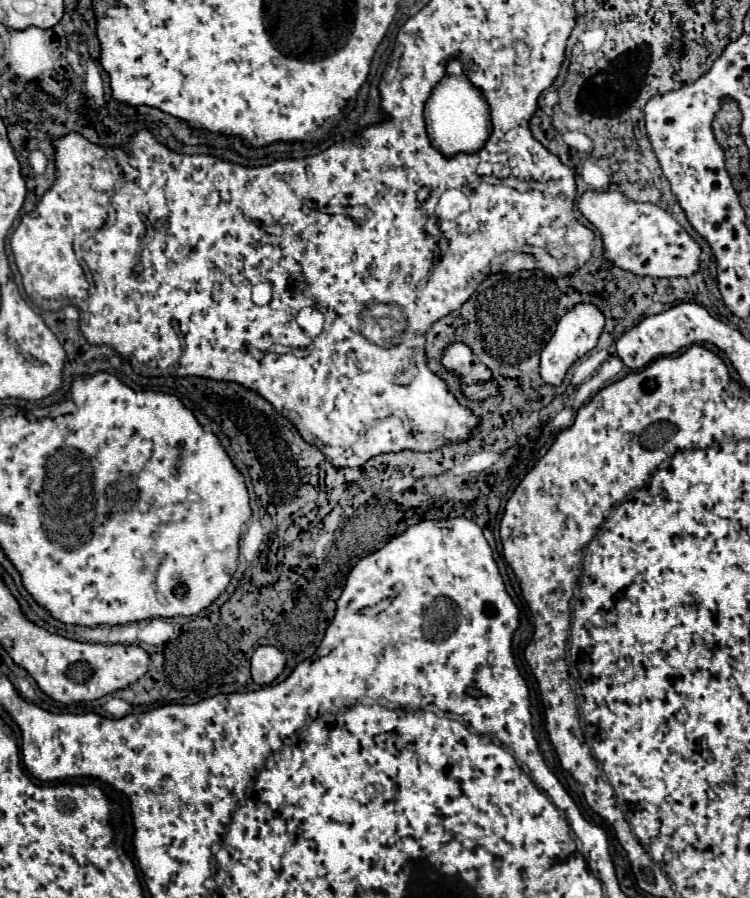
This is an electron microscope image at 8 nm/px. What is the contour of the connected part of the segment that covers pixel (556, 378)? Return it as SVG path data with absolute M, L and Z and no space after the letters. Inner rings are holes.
M579 303L577 307L573 307L557 323L555 335L551 337L551 341L541 351L541 379L545 383L549 383L549 385L561 385L567 369L597 345L597 339L599 339L599 335L603 331L603 325L605 325L605 317L597 307L593 307L589 303Z

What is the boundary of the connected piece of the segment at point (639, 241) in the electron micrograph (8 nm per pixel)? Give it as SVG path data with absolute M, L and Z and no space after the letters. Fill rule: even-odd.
M587 191L579 199L579 209L601 231L605 257L613 259L617 267L625 271L633 271L635 275L649 275L649 277L689 277L693 275L693 271L697 271L701 247L689 237L689 233L667 211L659 211L657 207L647 205L647 203L633 203L625 195L615 193L615 191L613 193Z

